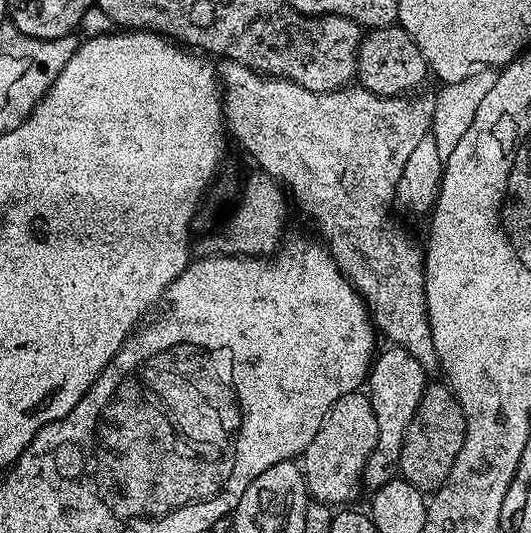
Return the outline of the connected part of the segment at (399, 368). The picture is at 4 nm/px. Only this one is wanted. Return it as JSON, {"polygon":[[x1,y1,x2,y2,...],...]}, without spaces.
{"polygon":[[385,347,376,354,373,366,367,378,367,396,371,403,371,411,375,411,377,424,377,442,365,464,363,485,372,491,383,487,388,481,398,476,401,468,401,452,403,439,407,435,407,427,411,427,411,419,419,407,419,399,427,384,427,371,417,359,407,351,396,347]]}

